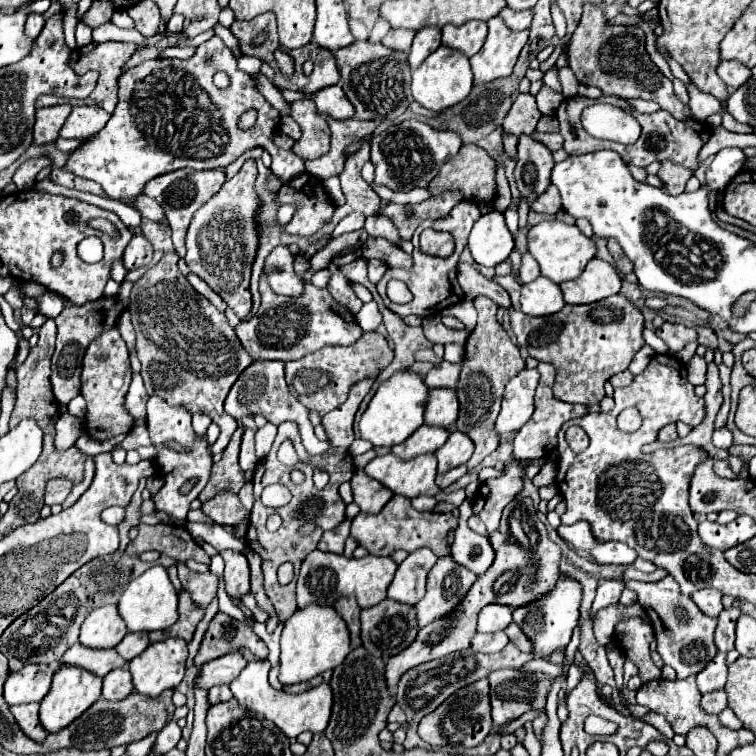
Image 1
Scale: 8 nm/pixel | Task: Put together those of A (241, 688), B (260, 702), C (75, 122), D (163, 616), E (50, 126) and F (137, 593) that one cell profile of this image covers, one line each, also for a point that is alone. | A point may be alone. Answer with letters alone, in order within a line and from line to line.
A B
C
D F
E

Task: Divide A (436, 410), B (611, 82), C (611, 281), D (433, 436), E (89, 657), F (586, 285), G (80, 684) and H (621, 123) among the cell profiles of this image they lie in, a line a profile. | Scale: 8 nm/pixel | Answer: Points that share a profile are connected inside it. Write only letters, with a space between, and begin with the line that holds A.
A
B
C F
D
E
G
H

